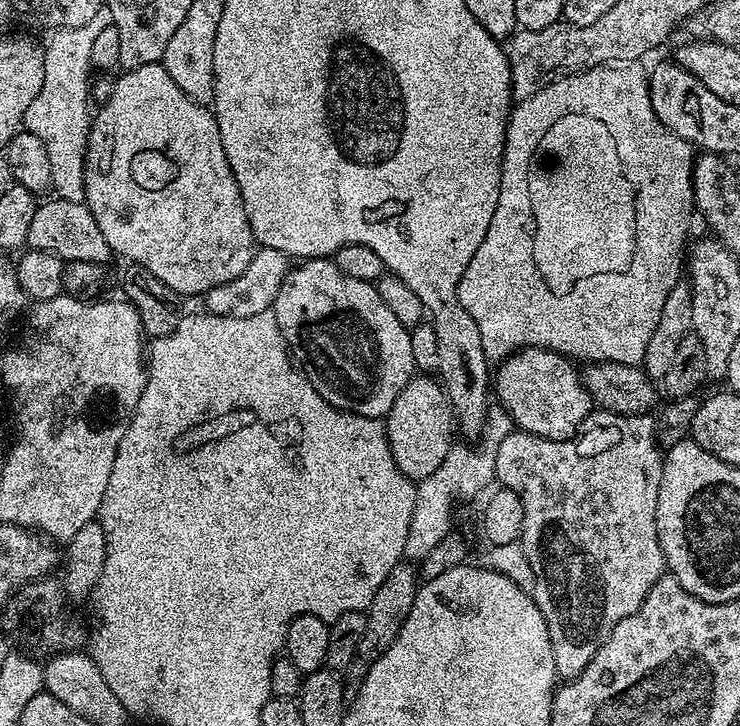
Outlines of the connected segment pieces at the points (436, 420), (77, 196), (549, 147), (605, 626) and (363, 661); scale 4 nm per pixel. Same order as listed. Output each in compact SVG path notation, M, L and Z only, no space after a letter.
M428 374L413 375L412 380L406 382L402 394L398 394L398 398L394 398L394 406L390 406L386 417L386 427L388 429L390 454L394 458L400 473L413 482L430 478L430 474L434 474L434 470L438 470L438 466L442 466L446 454L452 449L454 443L454 437L452 437L452 432L454 436L452 404L448 401L448 395L444 393L439 379Z
M105 6L90 18L85 28L53 31L44 48L42 90L38 90L38 98L26 106L23 127L30 134L38 134L38 139L45 144L50 162L51 191L62 200L81 202L84 199L84 163L90 127L88 71L92 72L94 68L90 50L94 50L94 38L98 38L99 32L111 24L112 15Z
M624 62L619 66L588 68L584 72L575 72L573 76L561 76L545 83L533 96L519 101L513 107L504 139L498 206L494 206L490 230L486 230L486 238L482 238L482 246L478 246L474 258L470 258L470 266L466 266L466 274L462 274L458 286L460 304L478 324L478 334L482 334L482 350L489 361L503 362L522 348L549 348L551 352L576 362L643 365L646 342L650 342L650 334L654 334L654 326L658 326L666 294L670 294L670 290L674 290L682 278L682 265L689 243L688 223L694 217L694 148L688 141L678 138L678 134L662 126L658 114L654 114L648 89L649 73L643 72L640 66L636 62Z
M596 410L584 421L583 431L573 436L571 440L547 440L529 432L513 430L508 433L506 438L502 438L502 442L498 446L495 479L500 480L499 483L503 487L514 490L514 494L518 494L518 498L522 498L524 513L522 514L522 534L518 543L523 548L526 558L530 558L530 566L534 569L534 590L530 595L535 600L538 610L542 610L542 618L546 618L546 630L550 634L550 646L554 650L556 675L565 681L573 680L587 666L590 658L594 658L594 654L598 654L598 650L604 645L606 638L610 638L614 626L618 626L618 622L622 622L622 618L626 618L640 609L646 594L650 594L654 582L658 582L666 572L664 551L660 545L656 525L658 490L662 482L664 456L661 445L658 443L658 424L657 421L652 421L652 418L648 414L623 416Z
M408 562L397 564L394 570L390 570L386 582L382 582L382 586L378 586L378 594L374 594L374 598L366 610L368 621L364 637L362 642L358 642L356 656L342 676L345 705L352 704L354 698L358 698L358 690L362 690L362 682L366 678L368 667L387 650L390 642L394 642L394 638L398 638L398 630L402 630L402 622L406 622L406 614L410 614L410 606L414 606L417 587L417 569Z

